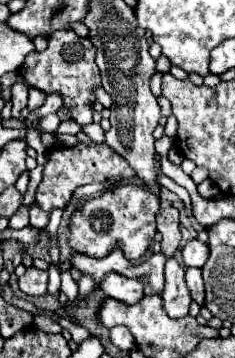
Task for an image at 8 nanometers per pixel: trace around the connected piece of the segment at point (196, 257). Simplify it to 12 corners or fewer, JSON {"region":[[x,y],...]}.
{"region":[[192,239],[182,249],[186,267],[202,267],[208,245]]}

